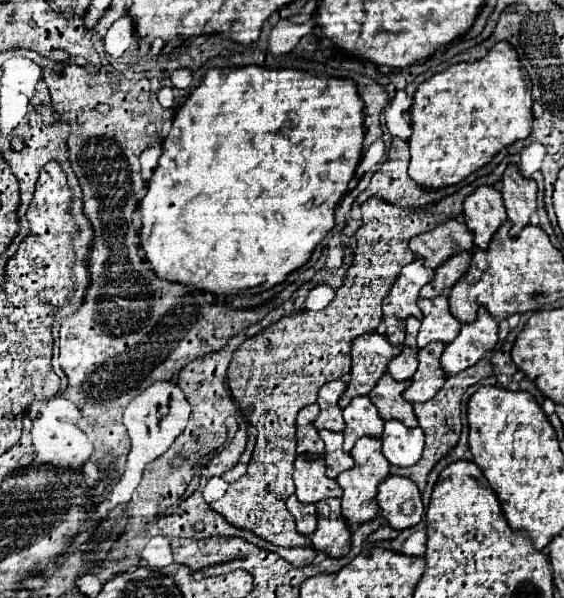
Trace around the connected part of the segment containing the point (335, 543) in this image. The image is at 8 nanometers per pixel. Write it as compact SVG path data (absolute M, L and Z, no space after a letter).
M323 499L317 503L317 531L311 535L311 543L317 551L325 551L329 557L343 557L351 549L351 531L341 515L341 499Z

